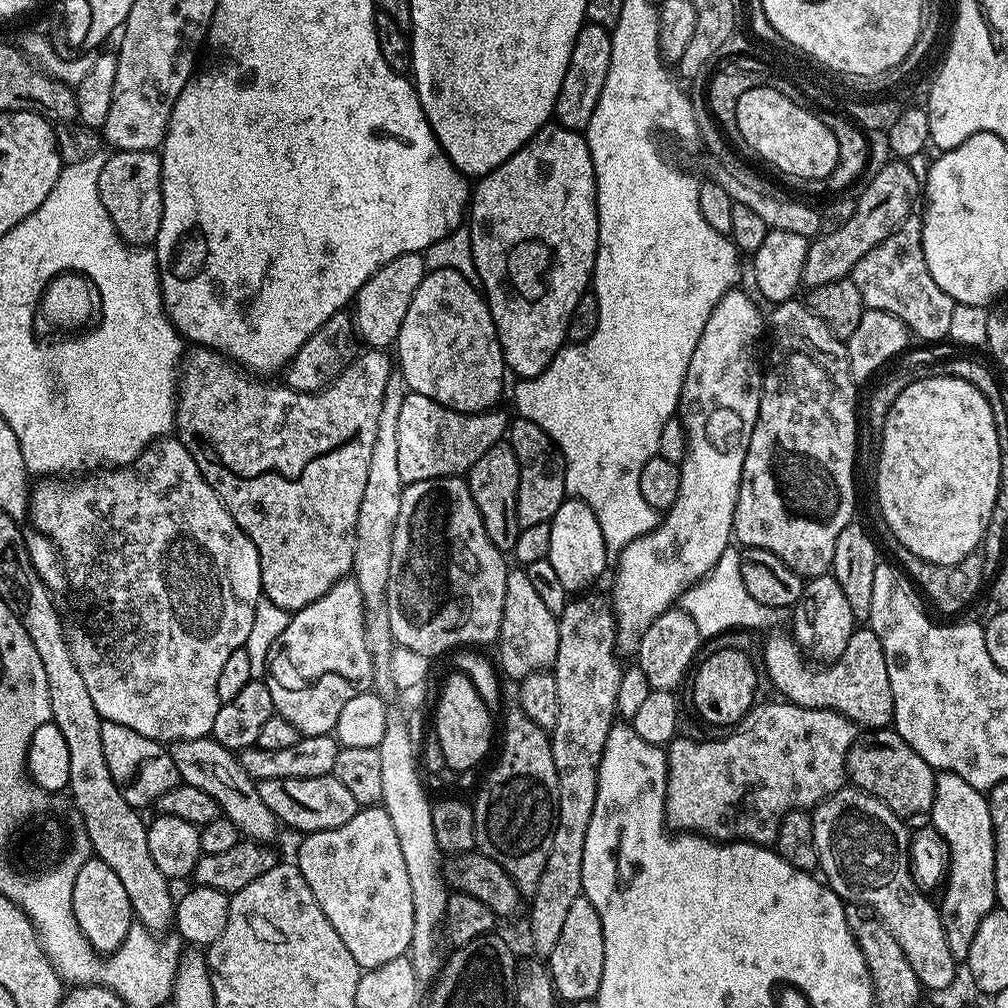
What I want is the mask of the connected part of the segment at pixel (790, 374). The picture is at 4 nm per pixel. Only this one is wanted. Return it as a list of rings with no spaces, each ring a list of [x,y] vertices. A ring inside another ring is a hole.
[[[784,300],[771,309],[773,322],[780,325],[772,332],[772,349],[760,385],[760,409],[742,466],[732,531],[744,548],[770,550],[794,571],[811,578],[831,569],[838,534],[855,517],[856,476],[852,471],[856,468],[858,384],[850,374],[847,343],[830,334],[826,322],[798,300]]]

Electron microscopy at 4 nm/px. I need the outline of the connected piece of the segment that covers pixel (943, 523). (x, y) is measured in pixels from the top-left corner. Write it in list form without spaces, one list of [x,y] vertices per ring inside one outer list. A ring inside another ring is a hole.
[[[933,374],[933,376],[921,375],[914,382],[910,382],[910,386],[906,386],[906,390],[902,390],[902,394],[898,394],[898,398],[894,398],[894,402],[890,406],[890,410],[886,414],[880,432],[880,461],[876,464],[876,500],[880,503],[880,512],[884,515],[884,520],[888,523],[888,528],[893,532],[895,543],[906,546],[906,550],[910,550],[914,554],[918,554],[918,558],[922,558],[926,562],[934,562],[935,564],[957,564],[962,562],[962,558],[966,558],[974,551],[981,547],[984,536],[989,535],[988,524],[991,521],[991,514],[994,513],[994,504],[998,498],[1000,486],[1000,471],[1002,470],[1002,458],[998,450],[998,430],[994,426],[994,414],[990,414],[990,402],[986,402],[986,398],[974,386],[970,386],[970,382],[962,382],[962,378],[954,378],[953,376],[942,376]],[[972,464],[972,490],[966,490],[966,486],[962,486],[962,478],[958,480],[958,488],[956,482],[950,480],[948,476],[956,476],[966,472],[964,468]],[[938,478],[938,488],[936,488],[936,512],[928,510],[934,508],[932,504],[904,504],[904,496],[906,494],[920,494],[920,492],[906,492],[906,490],[918,490],[924,488],[926,480],[936,480]],[[948,482],[954,482],[952,486],[952,494],[958,494],[958,502],[948,506]]]

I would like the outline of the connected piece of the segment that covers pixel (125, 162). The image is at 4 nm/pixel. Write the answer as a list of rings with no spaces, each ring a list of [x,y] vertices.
[[[113,151],[105,159],[102,174],[98,174],[98,194],[110,222],[121,237],[133,246],[148,246],[153,243],[162,222],[162,178],[160,157],[155,151]]]

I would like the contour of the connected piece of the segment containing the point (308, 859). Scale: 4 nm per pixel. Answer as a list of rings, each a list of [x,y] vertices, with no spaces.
[[[383,806],[361,807],[354,814],[354,818],[350,818],[350,822],[346,822],[346,826],[338,826],[334,830],[309,832],[301,840],[304,841],[301,842],[300,849],[296,852],[295,863],[298,865],[300,873],[306,878],[318,906],[322,906],[322,914],[326,914],[326,918],[330,918],[330,926],[334,926],[334,930],[338,930],[338,938],[342,938],[342,942],[346,942],[346,950],[350,950],[350,954],[354,954],[354,962],[358,962],[361,970],[377,968],[386,962],[394,962],[394,958],[405,955],[414,934],[414,894],[410,894],[410,873],[406,871],[406,858],[402,858],[402,846],[398,846],[398,834],[394,834],[394,822],[390,822],[390,814],[386,814]]]

